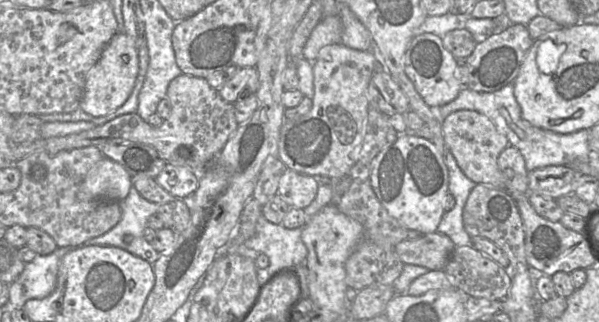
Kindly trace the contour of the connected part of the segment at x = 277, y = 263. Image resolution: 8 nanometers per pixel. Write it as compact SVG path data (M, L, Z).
M263 215L259 217L256 234L246 240L244 245L269 258L267 268L257 269L260 287L269 282L277 271L284 268L294 269L300 264L305 264L308 251L301 234L302 228L287 229L282 224L269 222Z

